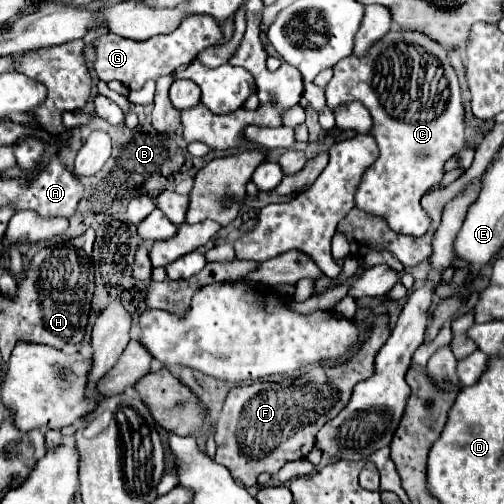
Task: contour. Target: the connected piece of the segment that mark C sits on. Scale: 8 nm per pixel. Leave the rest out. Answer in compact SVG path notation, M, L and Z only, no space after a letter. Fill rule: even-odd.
M390 30L380 42L376 42L368 56L348 56L334 66L334 76L330 80L330 86L326 88L326 100L330 108L360 100L368 108L374 122L370 136L376 140L379 154L376 162L364 172L362 182L356 190L356 208L370 216L384 218L394 232L412 236L422 236L424 232L428 232L432 220L420 206L420 198L426 190L442 182L446 160L466 146L464 104L456 72L448 60L448 52L442 46L430 42L428 36L422 36L418 32ZM420 58L426 58L434 68L414 68L414 62Z

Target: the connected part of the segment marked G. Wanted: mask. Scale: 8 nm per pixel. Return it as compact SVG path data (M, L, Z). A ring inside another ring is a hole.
M186 14L174 32L160 34L142 42L122 38L114 32L104 32L92 42L92 48L96 52L94 72L104 82L118 80L130 90L140 90L148 80L158 80L160 76L174 74L182 64L190 64L204 48L216 46L220 38L222 26L216 18L210 18L208 14Z

